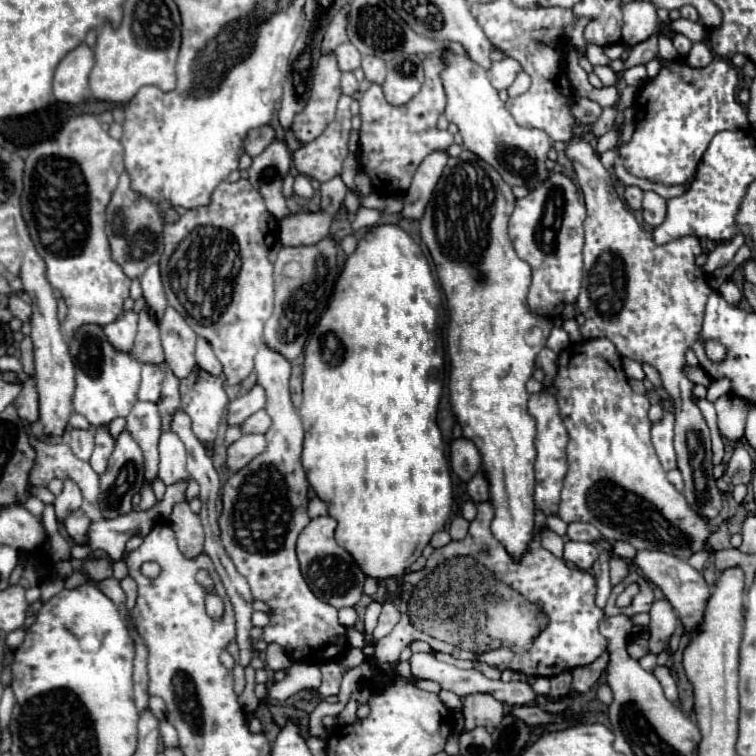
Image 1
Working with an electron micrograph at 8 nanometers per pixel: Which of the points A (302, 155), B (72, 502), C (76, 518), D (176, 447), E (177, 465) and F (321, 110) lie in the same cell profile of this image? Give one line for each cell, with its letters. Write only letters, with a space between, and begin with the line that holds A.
A
B
C
D E
F

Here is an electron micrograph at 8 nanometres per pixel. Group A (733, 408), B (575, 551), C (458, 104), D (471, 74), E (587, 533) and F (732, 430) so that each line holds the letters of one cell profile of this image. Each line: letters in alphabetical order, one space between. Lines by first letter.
A F
B
C D
E

